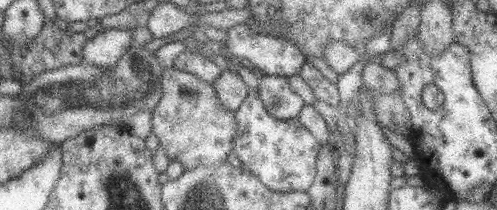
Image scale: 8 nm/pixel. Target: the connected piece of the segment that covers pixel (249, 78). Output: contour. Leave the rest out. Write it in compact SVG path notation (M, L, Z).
M239 62L234 67L250 88L249 98L237 111L241 122L241 138L236 140L235 153L241 159L243 166L260 176L261 180L273 190L307 191L315 182L316 164L319 162L322 148L320 142L298 118L281 120L269 112L268 106L261 98L261 73L253 71L252 66L246 62Z

